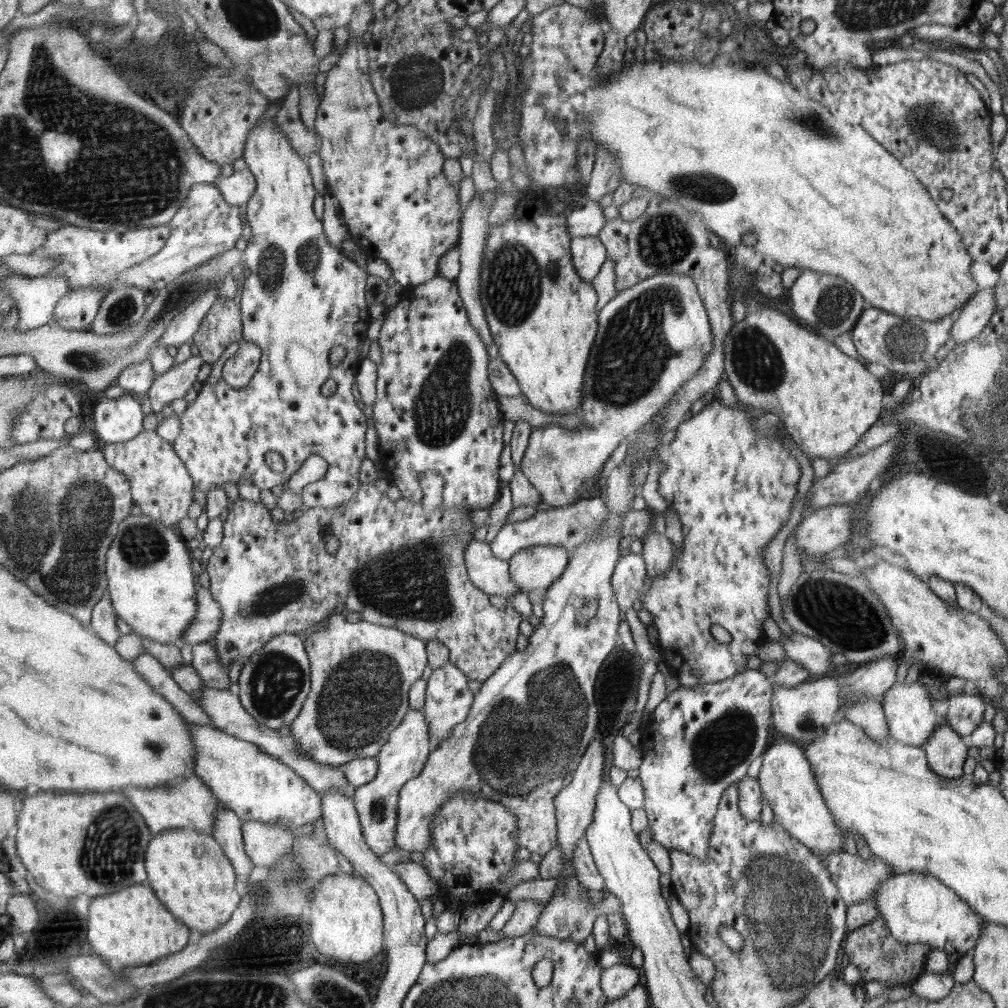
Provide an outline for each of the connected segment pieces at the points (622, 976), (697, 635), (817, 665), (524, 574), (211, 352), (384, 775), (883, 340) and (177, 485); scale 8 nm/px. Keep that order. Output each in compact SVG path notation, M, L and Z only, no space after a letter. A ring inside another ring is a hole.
M620 963L604 969L602 987L610 1001L622 999L628 991L638 985L638 982L640 982L640 974L636 967L630 968Z
M718 400L708 403L700 413L692 416L689 420L683 420L676 428L674 439L670 444L658 444L650 455L652 459L659 459L666 468L659 474L658 492L664 497L669 506L679 510L683 516L682 536L684 537L684 545L681 554L674 555L670 569L666 573L660 573L658 577L652 579L648 593L641 594L644 609L648 610L654 618L653 626L656 626L660 637L659 649L663 656L663 662L667 668L670 668L674 675L680 678L680 683L686 688L696 688L700 684L706 682L720 682L720 680L731 679L733 676L739 675L740 672L746 671L746 660L756 656L756 650L760 646L764 646L768 641L764 632L764 622L770 614L770 604L768 603L768 594L770 594L770 584L774 582L775 572L767 567L764 560L764 550L776 535L779 534L780 528L785 522L790 520L792 516L792 508L796 497L798 496L797 484L800 480L801 472L798 460L790 454L790 451L784 448L780 440L766 435L760 435L752 429L752 417L756 417L756 413L749 409L732 408ZM718 624L722 628L726 628L730 632L732 640L729 644L720 643L712 637L710 627Z
M794 631L790 636L782 635L779 642L788 658L802 665L811 675L828 677L834 672L834 664L830 662L832 651L819 640Z
M560 546L524 547L509 560L511 579L522 592L548 590L567 570L570 553Z
M218 300L206 313L192 341L206 365L216 363L232 343L243 340L243 315L234 300Z
M410 708L399 727L391 733L390 739L383 744L382 750L376 756L379 768L374 780L364 786L353 788L355 809L366 845L379 856L396 847L399 792L410 779L415 779L426 767L432 746L430 725L427 723L423 708L420 710Z
M880 308L863 310L860 318L851 330L852 342L858 354L870 363L884 365L892 374L902 374L900 377L916 377L928 370L928 362L935 359L938 349L950 338L950 327L956 319L956 314L946 314L940 320L921 320L919 317L899 317Z
M144 429L129 442L106 443L102 452L108 464L112 464L131 481L131 495L142 514L176 527L188 520L188 512L192 512L192 504L196 504L196 483L192 480L191 472L188 472L187 464L183 463L182 457L175 451L174 443L164 440L159 432Z

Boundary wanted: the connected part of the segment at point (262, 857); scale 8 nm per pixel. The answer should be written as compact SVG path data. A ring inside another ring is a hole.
M243 821L241 824L246 854L253 866L271 869L282 858L294 852L294 834L286 829L260 821Z

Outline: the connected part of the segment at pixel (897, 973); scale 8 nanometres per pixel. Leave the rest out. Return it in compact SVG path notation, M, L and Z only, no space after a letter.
M880 916L864 926L850 930L842 948L850 957L850 963L854 963L862 972L862 981L876 981L890 987L909 986L915 982L925 972L926 956L932 950L927 944L897 942L890 934L886 921Z

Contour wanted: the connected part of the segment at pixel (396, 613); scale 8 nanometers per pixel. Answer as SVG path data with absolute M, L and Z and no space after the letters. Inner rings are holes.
M367 485L359 488L359 492L352 497L350 501L343 504L336 510L326 508L303 508L302 514L298 518L293 518L290 522L273 521L270 510L260 502L250 502L250 500L236 500L230 508L230 512L225 512L223 516L223 539L215 550L213 550L207 563L207 572L210 576L210 589L212 596L219 601L220 608L223 609L223 624L220 627L219 634L212 640L212 644L219 651L220 661L230 668L234 662L246 664L252 653L266 646L268 641L275 638L280 633L299 633L306 628L319 627L322 625L328 614L338 614L340 612L358 612L365 621L371 621L379 625L394 627L409 633L412 636L419 637L420 640L436 639L448 647L450 652L449 662L458 667L469 679L479 680L481 683L490 679L500 666L514 654L516 648L516 638L518 638L518 624L520 616L518 612L502 612L494 608L488 600L488 594L484 594L483 589L476 587L475 583L468 576L466 563L466 550L468 544L474 538L476 524L472 521L472 514L477 508L469 506L455 506L455 508L444 508L441 497L432 495L424 496L420 502L405 500L390 500L388 495L378 491L374 485ZM336 536L338 538L338 550L335 554L326 551L325 537Z

